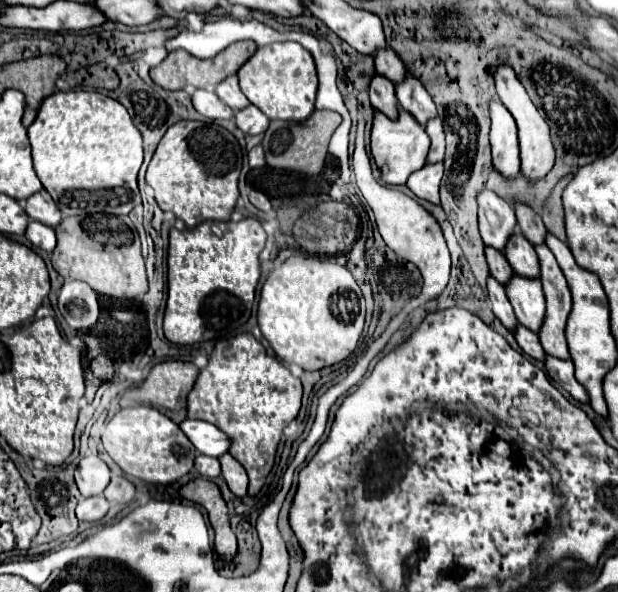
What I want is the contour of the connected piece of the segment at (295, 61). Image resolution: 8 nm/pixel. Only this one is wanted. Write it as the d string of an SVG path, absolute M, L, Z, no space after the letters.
M285 41L259 47L253 57L243 63L237 75L243 95L269 119L303 121L313 113L317 93L317 71L311 53L299 43Z

